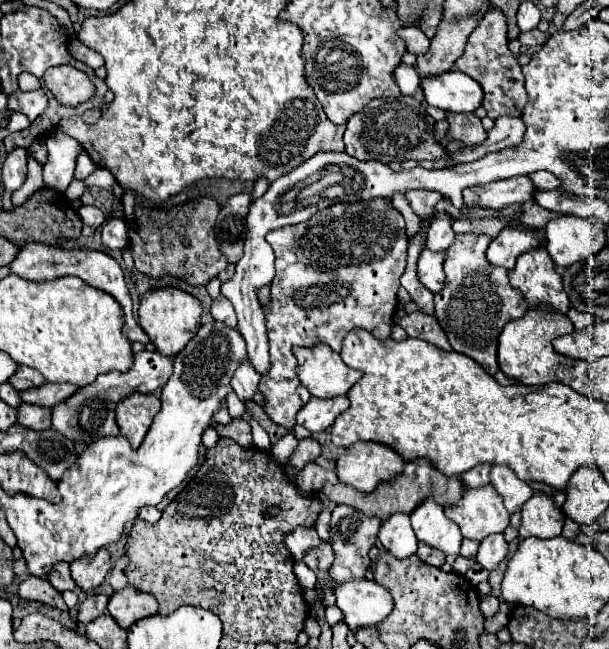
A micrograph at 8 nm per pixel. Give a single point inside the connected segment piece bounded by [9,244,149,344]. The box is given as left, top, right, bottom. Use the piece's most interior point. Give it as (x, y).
(36, 261)

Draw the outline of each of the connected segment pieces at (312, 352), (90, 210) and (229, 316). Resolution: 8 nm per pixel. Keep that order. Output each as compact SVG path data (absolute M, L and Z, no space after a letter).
M329 346L295 348L297 376L315 398L335 398L351 390L361 380L361 372L347 368L337 352Z
M81 206L77 208L77 214L85 226L91 226L95 230L101 228L101 224L105 222L105 214L97 206Z
M225 298L213 300L213 306L211 306L211 316L213 316L215 320L221 320L221 322L225 322L227 326L235 326L235 328L237 328L235 310L233 310L231 302L227 302Z

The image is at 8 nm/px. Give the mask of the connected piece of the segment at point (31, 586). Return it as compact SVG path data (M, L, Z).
M27 576L21 584L19 584L19 598L25 600L37 600L49 606L55 606L59 610L67 610L61 594L49 584L47 578L37 578L37 576Z

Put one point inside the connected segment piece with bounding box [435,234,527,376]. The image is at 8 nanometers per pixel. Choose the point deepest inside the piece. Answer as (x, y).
(477, 300)

